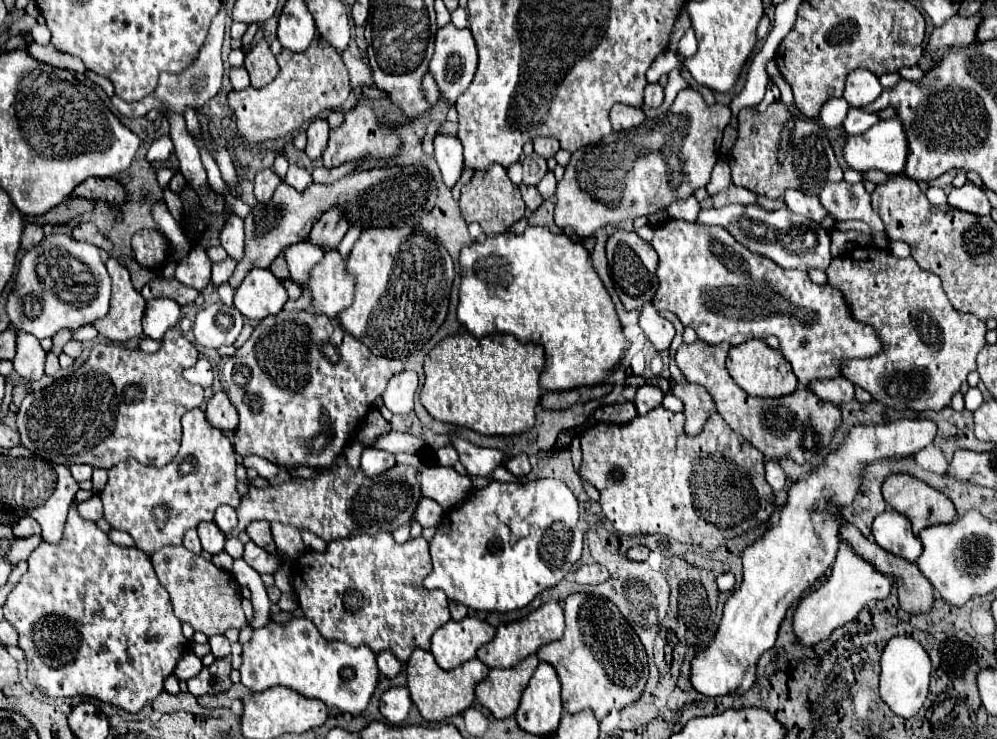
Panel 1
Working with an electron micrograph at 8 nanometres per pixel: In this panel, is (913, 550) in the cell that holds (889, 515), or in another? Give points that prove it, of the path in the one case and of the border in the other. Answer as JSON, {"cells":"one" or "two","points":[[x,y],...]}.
{"cells":"one","points":[[900,533]]}

